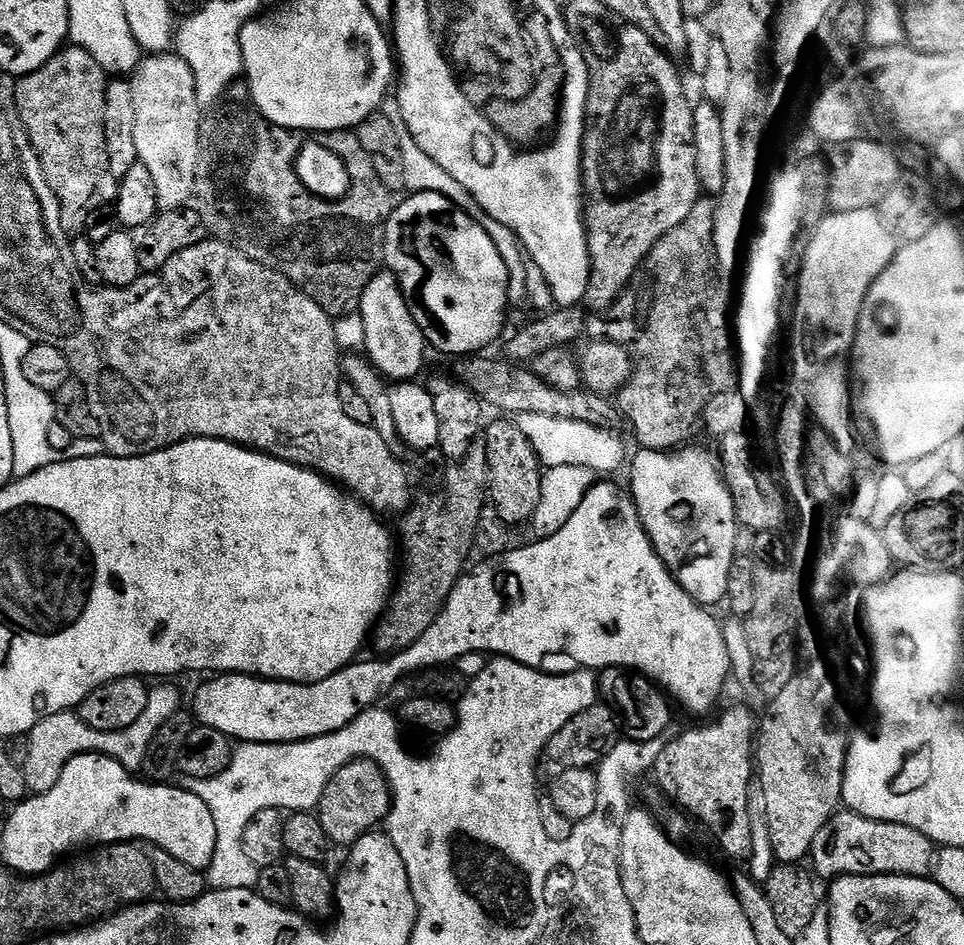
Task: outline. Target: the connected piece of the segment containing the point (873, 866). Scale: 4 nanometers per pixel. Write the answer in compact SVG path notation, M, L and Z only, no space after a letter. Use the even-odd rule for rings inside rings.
M837 811L832 819L818 830L818 838L814 838L810 853L810 867L821 878L838 876L922 876L927 877L934 866L936 848L931 840L913 827L900 823L886 823L859 816L856 812Z

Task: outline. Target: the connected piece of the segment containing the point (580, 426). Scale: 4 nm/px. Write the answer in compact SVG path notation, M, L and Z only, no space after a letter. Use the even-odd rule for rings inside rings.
M520 412L515 417L516 428L530 442L541 465L545 469L554 466L586 466L592 472L616 472L625 467L624 444L615 436L615 431L590 426L584 420L567 420L566 418L550 418L546 414L530 414Z

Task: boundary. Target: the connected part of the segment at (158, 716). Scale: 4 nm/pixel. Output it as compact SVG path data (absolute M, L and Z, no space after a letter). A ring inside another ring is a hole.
M160 682L157 688L153 687L148 694L146 710L134 726L117 732L103 732L94 730L82 722L82 718L72 710L59 712L34 726L34 730L27 733L28 757L22 760L22 771L28 783L29 793L35 794L50 790L54 782L62 774L66 762L70 762L76 756L85 756L95 752L98 756L108 756L129 770L140 770L143 766L143 758L146 757L147 747L151 740L158 734L161 727L172 720L171 716L180 708L180 692L175 688L175 683Z

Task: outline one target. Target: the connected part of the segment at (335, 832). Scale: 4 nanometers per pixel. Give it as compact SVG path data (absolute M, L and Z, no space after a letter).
M352 760L327 777L320 796L320 825L335 844L351 846L385 823L390 807L390 780L375 760Z

